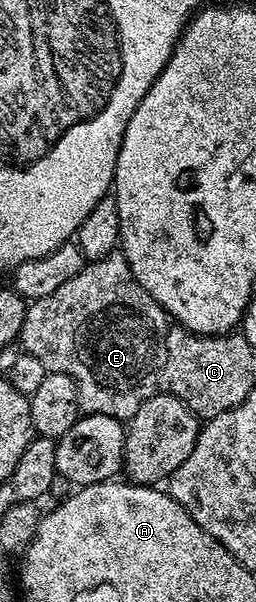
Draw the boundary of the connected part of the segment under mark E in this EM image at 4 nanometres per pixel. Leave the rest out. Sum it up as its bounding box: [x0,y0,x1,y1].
[17,252,168,420]

